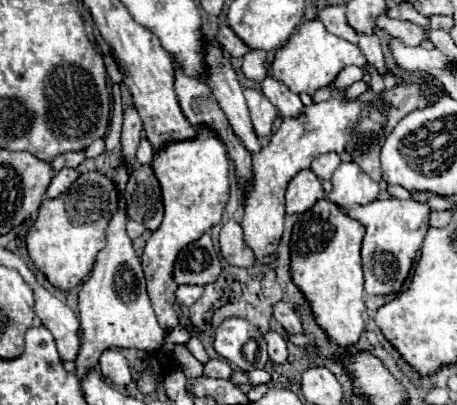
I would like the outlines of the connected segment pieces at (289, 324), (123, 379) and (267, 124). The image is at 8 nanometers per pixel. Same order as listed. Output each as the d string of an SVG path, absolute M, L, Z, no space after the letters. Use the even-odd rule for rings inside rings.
M276 303L274 305L274 319L292 335L304 335L304 329L302 329L302 321L300 317L296 315L294 307L290 303Z
M106 349L100 357L100 371L106 379L110 379L114 385L126 387L132 381L132 373L128 367L126 357L118 349Z
M244 89L244 97L250 109L250 117L252 117L252 125L258 137L268 137L272 133L272 125L274 121L280 117L280 113L276 111L276 107L256 89Z

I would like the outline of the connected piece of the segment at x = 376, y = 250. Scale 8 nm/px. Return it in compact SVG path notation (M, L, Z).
M376 199L358 209L350 209L348 215L366 227L362 243L362 267L364 267L364 291L368 295L398 293L408 279L414 257L420 251L426 235L426 223L430 207L418 199Z

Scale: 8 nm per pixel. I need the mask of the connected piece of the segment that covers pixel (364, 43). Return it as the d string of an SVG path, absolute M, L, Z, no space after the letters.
M360 35L360 49L364 51L368 63L372 63L378 73L386 73L386 67L384 67L384 55L382 55L382 47L380 47L380 41L376 35Z

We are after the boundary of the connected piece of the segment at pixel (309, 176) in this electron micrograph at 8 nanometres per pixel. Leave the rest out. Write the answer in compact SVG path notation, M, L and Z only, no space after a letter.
M304 169L288 185L286 213L288 215L304 213L322 197L324 197L324 189L322 189L320 179L312 173L312 169Z

